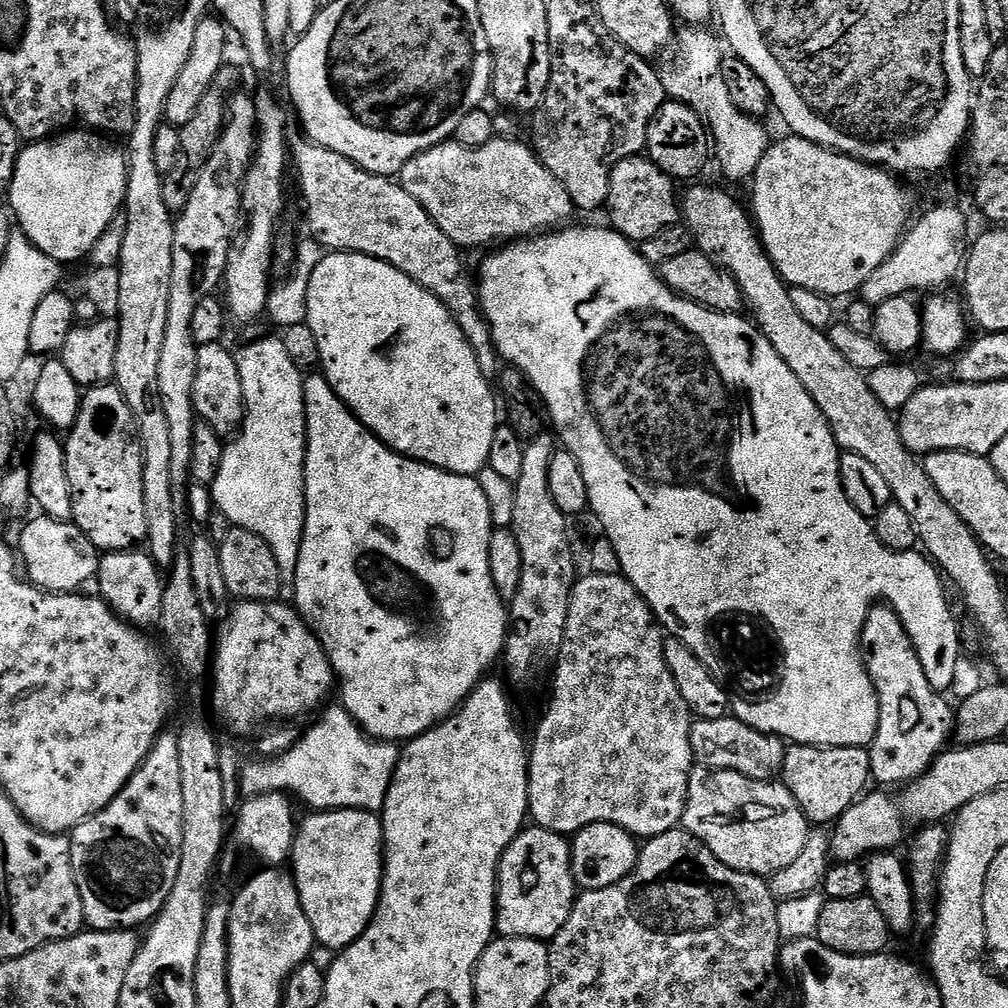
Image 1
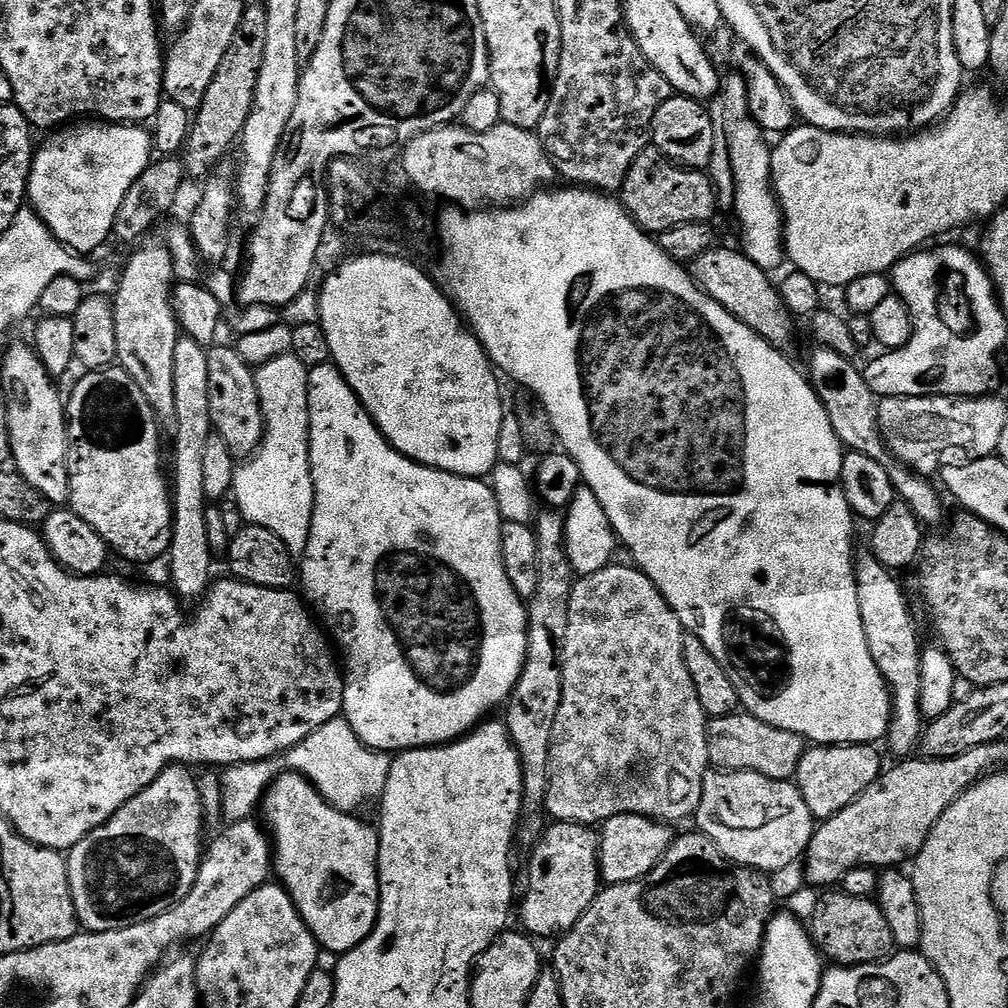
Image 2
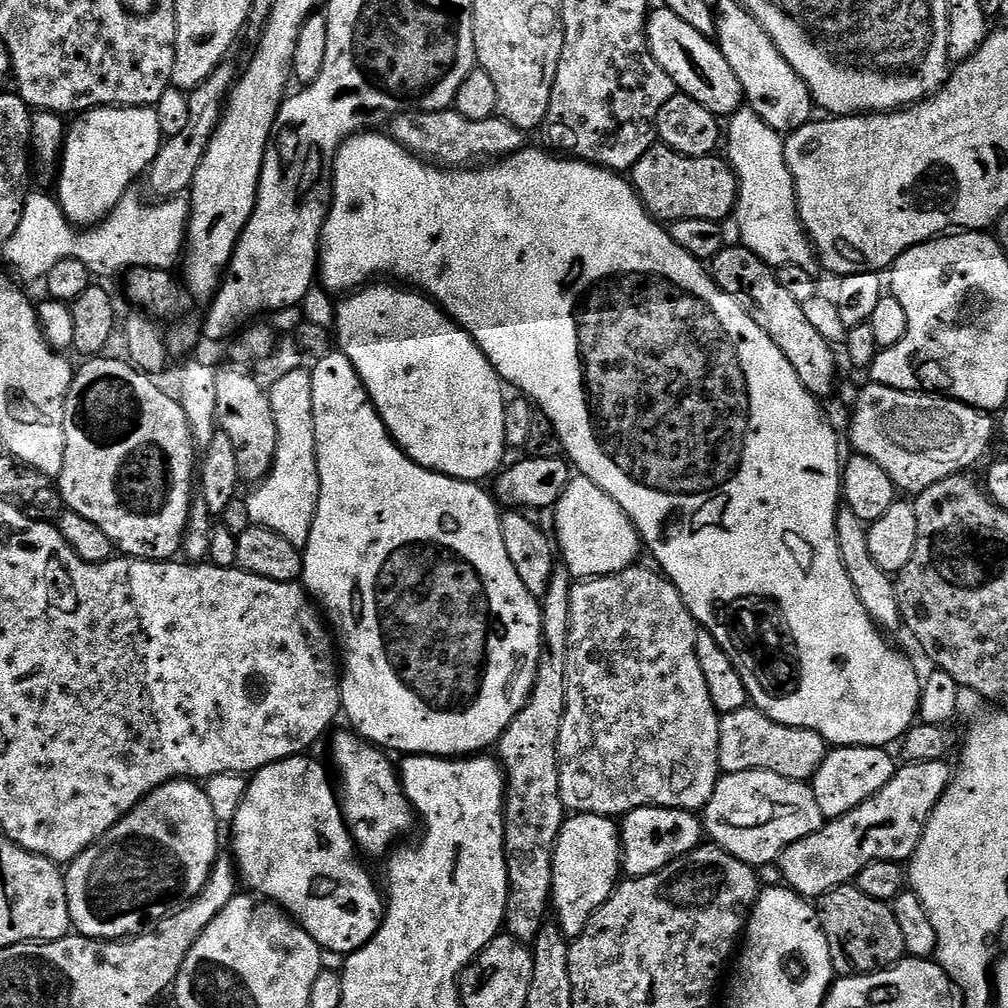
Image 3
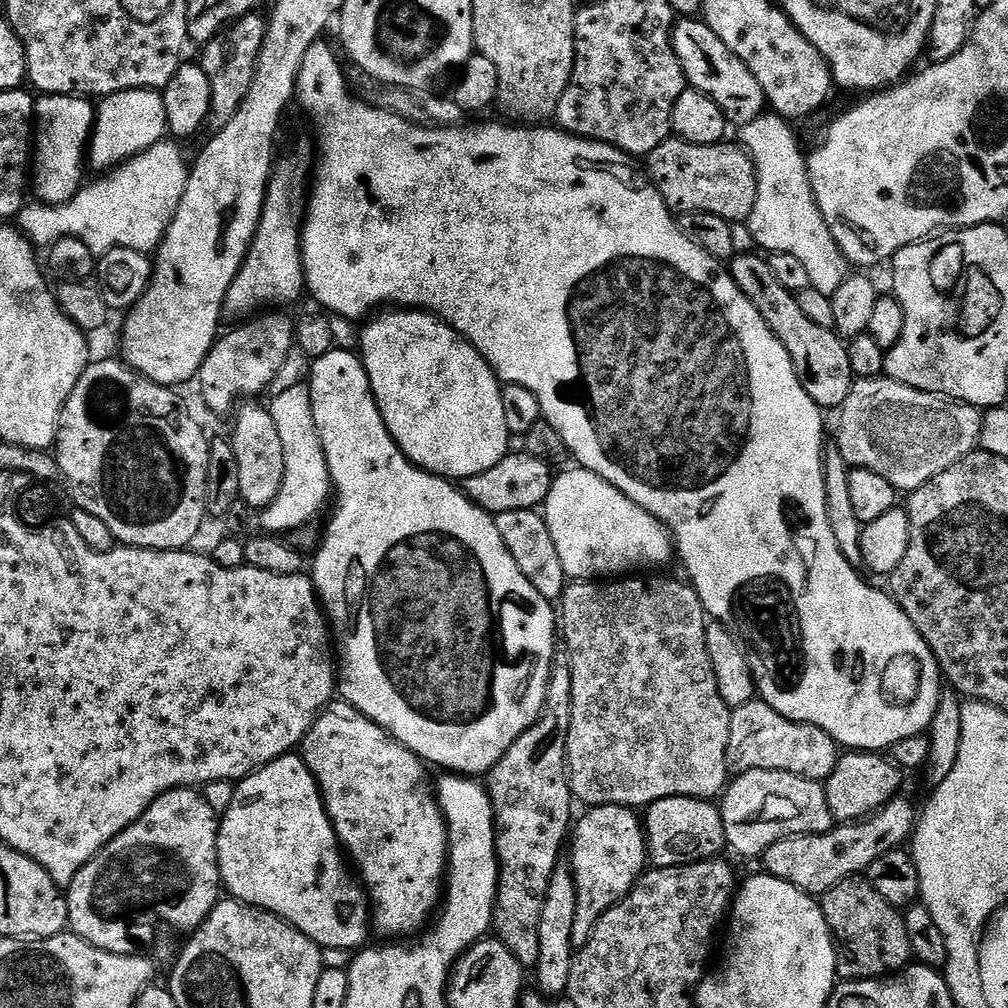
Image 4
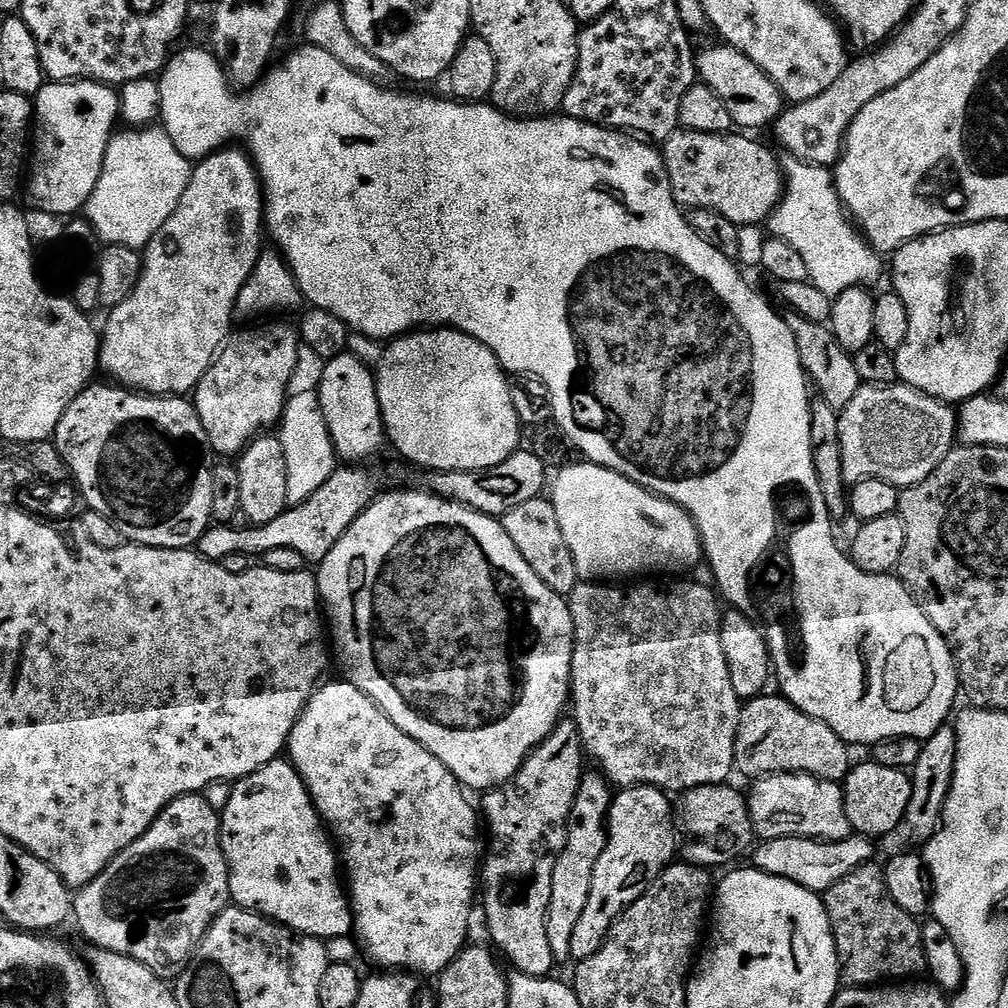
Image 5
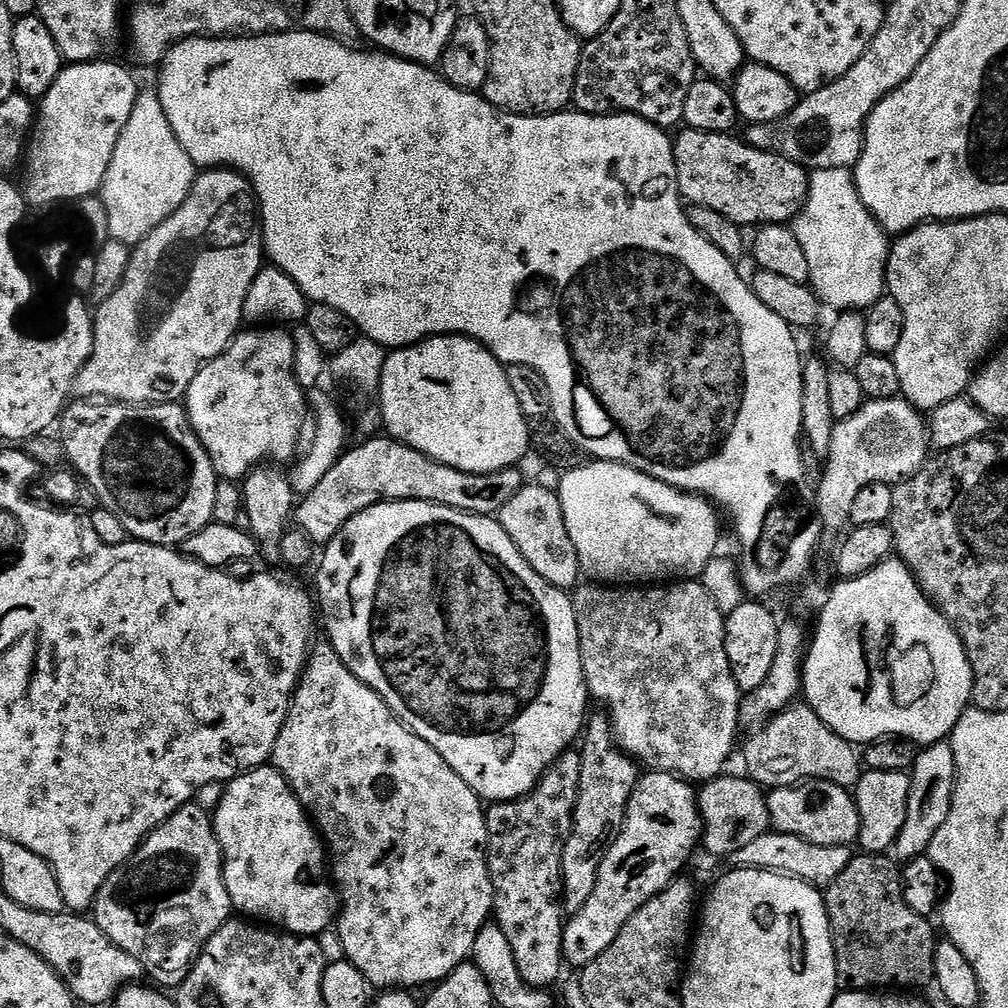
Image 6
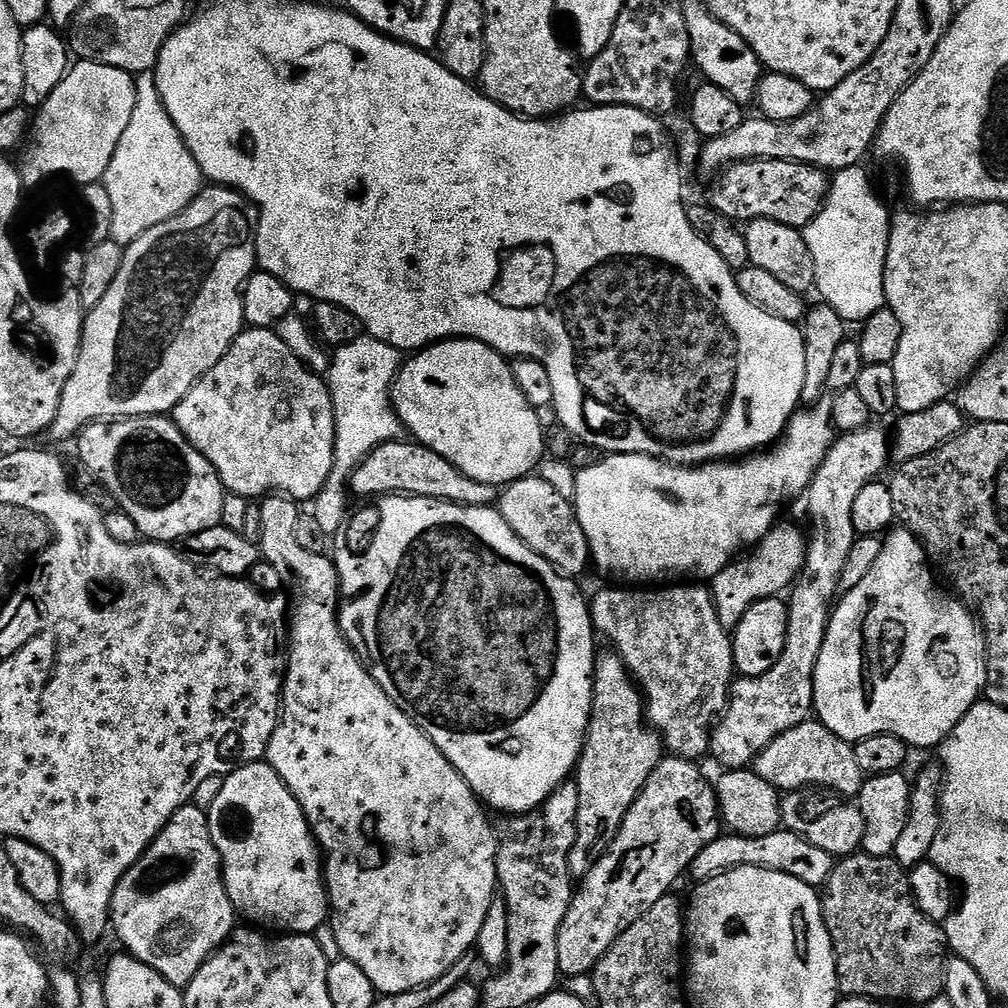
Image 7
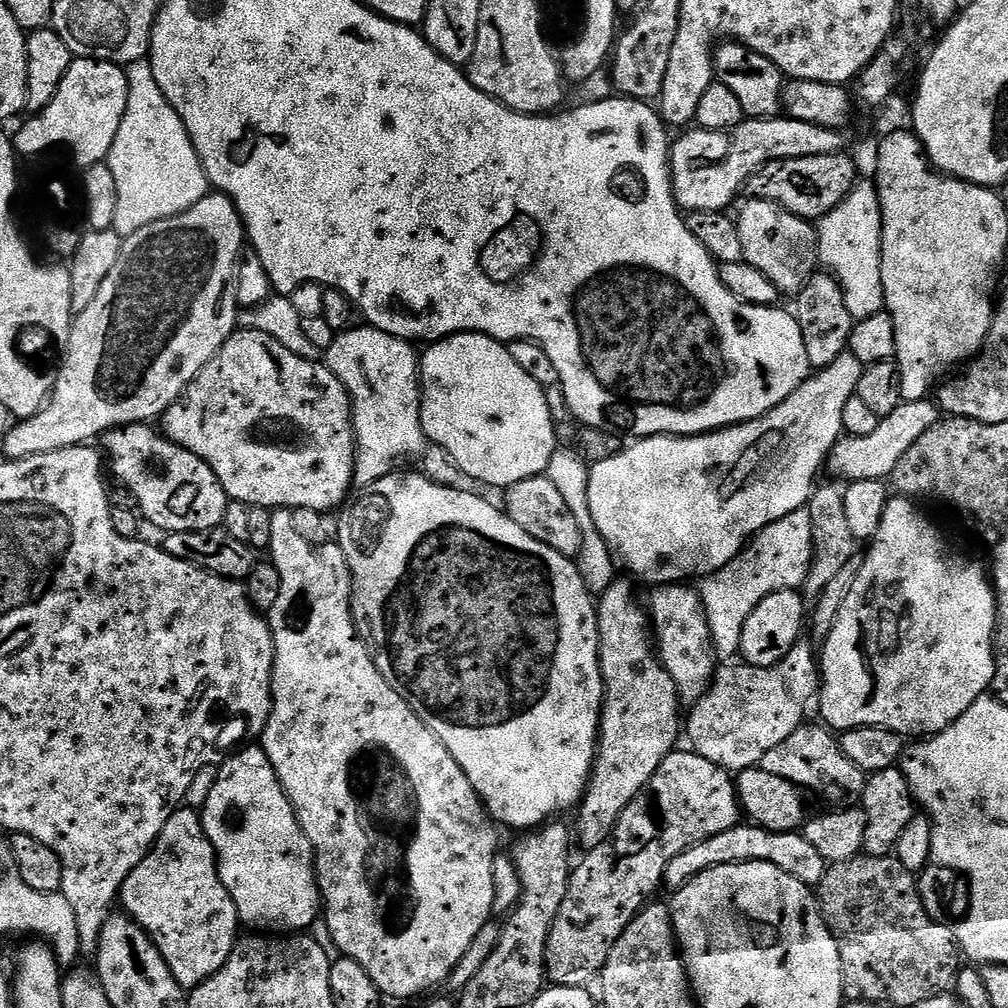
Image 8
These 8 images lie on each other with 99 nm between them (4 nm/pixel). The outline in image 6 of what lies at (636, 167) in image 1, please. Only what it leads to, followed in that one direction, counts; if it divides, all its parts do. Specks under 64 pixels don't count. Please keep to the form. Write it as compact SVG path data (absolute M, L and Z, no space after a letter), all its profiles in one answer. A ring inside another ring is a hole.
M693 128L684 130L679 137L675 137L672 149L674 162L680 187L680 195L689 205L706 206L706 210L718 210L730 222L741 226L756 224L783 224L796 219L797 214L804 208L808 197L809 169L803 168L785 156L767 152L748 143L747 139L736 137L736 134L714 134L713 132L699 132Z

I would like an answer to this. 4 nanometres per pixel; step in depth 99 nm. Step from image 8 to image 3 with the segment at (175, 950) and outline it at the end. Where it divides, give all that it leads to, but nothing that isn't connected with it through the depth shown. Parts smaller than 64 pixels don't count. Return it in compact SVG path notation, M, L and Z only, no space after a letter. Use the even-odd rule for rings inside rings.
M181 778L171 780L170 783L164 784L160 788L155 788L150 795L141 800L138 806L134 806L132 812L125 814L106 835L100 837L99 840L95 840L78 859L67 865L64 885L66 886L66 902L70 910L73 929L79 935L88 936L92 940L127 940L145 931L153 922L163 920L165 916L175 912L177 908L191 902L206 886L216 857L221 855L220 832L222 832L222 825L214 818L214 810L211 808L210 801L206 799L203 787L199 783Z

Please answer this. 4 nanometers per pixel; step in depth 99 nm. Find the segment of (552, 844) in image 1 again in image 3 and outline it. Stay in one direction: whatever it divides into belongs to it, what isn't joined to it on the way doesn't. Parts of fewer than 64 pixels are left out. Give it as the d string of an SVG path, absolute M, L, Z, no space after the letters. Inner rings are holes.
M589 812L569 815L560 828L556 849L552 855L550 901L555 923L559 924L565 936L575 938L582 934L589 918L615 892L621 876L622 853L617 821L610 816L599 816Z

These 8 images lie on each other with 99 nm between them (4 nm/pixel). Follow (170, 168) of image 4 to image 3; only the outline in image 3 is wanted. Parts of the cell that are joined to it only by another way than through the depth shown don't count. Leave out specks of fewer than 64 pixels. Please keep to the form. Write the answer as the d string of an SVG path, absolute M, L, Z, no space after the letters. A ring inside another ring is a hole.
M29 191L22 210L22 222L18 222L18 230L14 230L10 242L6 242L6 246L2 250L5 262L17 272L15 275L21 281L43 281L48 273L54 270L54 266L58 266L58 262L63 260L82 262L89 273L96 277L116 276L119 272L121 275L127 273L130 268L167 268L172 270L175 269L175 264L177 267L181 263L182 257L185 255L190 215L190 200L187 195L174 196L171 200L151 202L152 204L139 200L135 194L123 196L118 202L118 206L114 206L114 210L105 220L87 230L77 230L64 217L64 211L60 209L59 203L49 193L48 196L44 192Z

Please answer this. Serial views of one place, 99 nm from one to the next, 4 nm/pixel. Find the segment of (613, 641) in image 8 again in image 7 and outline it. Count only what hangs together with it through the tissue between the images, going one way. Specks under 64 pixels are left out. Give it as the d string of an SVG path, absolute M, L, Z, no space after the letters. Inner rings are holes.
M601 655L596 663L592 681L592 717L584 735L584 748L576 764L574 782L578 786L578 818L576 819L576 845L570 850L568 870L573 877L582 878L594 870L596 863L608 853L630 806L646 786L650 774L665 759L666 749L660 733L646 719L646 701L636 682L621 663L619 656Z

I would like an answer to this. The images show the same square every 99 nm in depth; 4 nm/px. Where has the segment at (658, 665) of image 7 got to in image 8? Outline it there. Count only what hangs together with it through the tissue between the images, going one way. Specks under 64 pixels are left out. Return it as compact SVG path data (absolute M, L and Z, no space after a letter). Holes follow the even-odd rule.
M684 582L662 584L653 587L651 592L646 612L654 633L655 651L676 683L681 701L688 706L694 705L708 693L708 685L718 671L716 647L710 634L704 604L700 601L700 593Z

